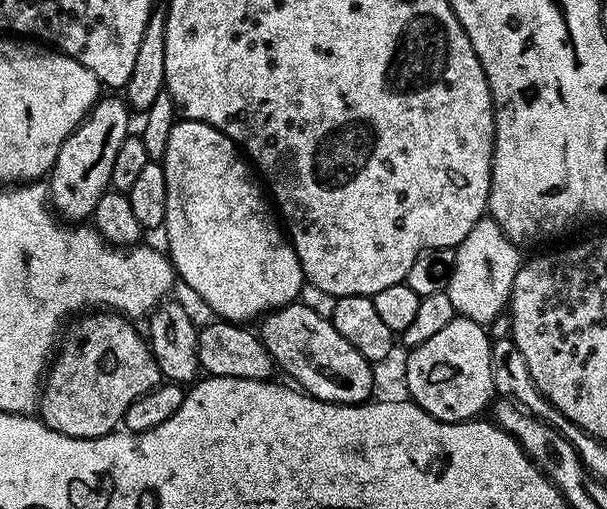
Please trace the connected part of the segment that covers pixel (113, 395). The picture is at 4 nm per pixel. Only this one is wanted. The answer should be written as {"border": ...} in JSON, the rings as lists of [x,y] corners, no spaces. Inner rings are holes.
{"border":[[[92,310],[76,322],[76,329],[63,337],[46,369],[38,416],[55,432],[74,438],[98,438],[117,431],[130,402],[158,387],[162,377],[147,339],[129,317],[111,310]]]}

